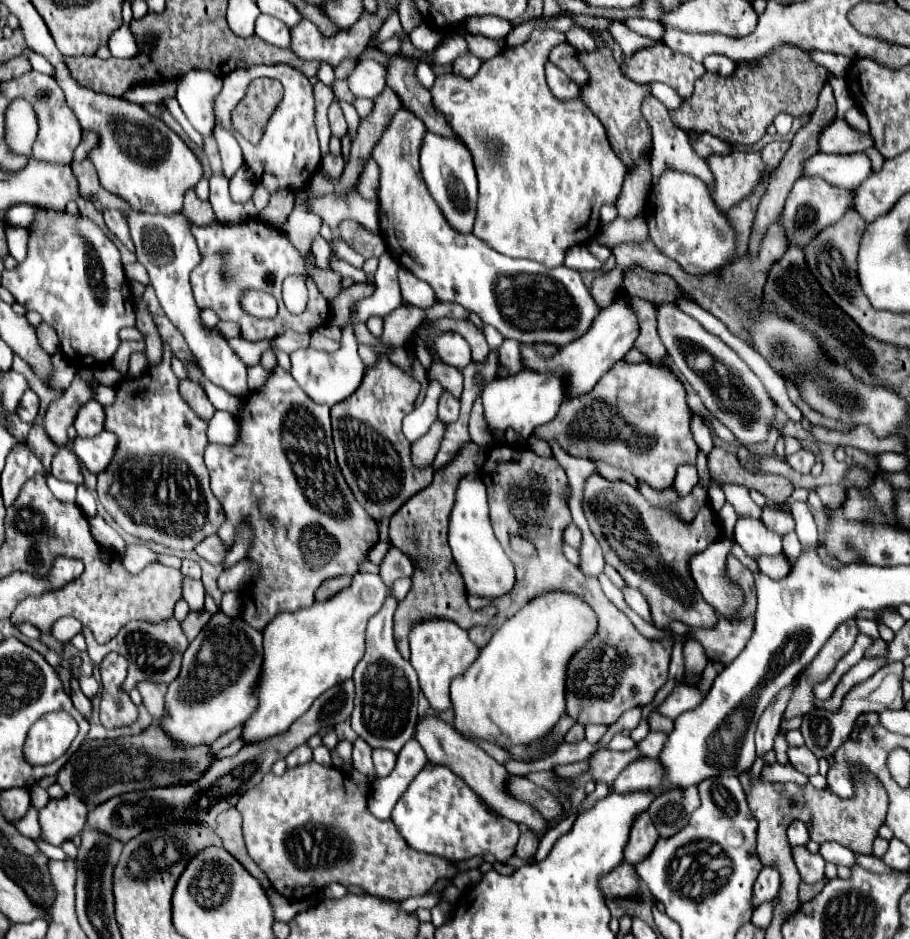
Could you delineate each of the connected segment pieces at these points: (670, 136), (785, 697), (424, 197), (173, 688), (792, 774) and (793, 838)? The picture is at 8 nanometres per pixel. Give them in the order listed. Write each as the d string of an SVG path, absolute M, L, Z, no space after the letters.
M650 95L648 99L644 99L642 113L644 113L646 121L650 123L650 127L652 127L652 135L654 135L654 149L652 149L650 155L652 173L651 188L654 188L654 185L658 183L660 175L662 175L666 169L676 169L676 171L690 173L690 175L702 179L702 181L712 189L712 187L714 187L714 175L712 175L712 171L710 171L706 159L702 159L700 155L696 155L696 151L692 149L692 145L690 145L690 141L688 141L688 135L672 123L670 113L666 111L666 107L664 107L654 95Z
M794 679L788 687L784 687L784 691L780 691L780 695L776 695L776 699L772 699L772 703L760 715L758 727L756 727L756 755L764 755L772 749L774 735L780 729L782 713L784 713L788 701L790 701L790 695L792 695L796 683L798 683L798 679Z
M400 109L372 151L372 159L380 167L378 215L388 253L400 267L426 281L434 289L436 301L462 305L476 313L482 323L498 329L504 339L564 347L582 337L600 307L578 271L564 265L548 269L530 259L506 257L476 235L462 235L448 225L420 175L418 151L424 131L426 127L416 115Z
M216 613L206 627L198 633L198 637L188 645L182 661L182 671L168 685L166 693L166 713L158 721L166 735L174 739L182 747L196 747L196 745L210 745L226 731L244 725L248 715L256 711L256 695L252 691L256 689L256 679L260 679L260 663L264 659L262 649L262 631L256 631L248 623L244 623L240 617L228 617L224 613Z
M775 762L772 765L766 766L761 772L761 777L764 781L770 782L793 782L799 785L805 785L808 782L808 777L790 765L780 765Z
M792 821L788 827L790 845L806 845L808 843L808 827L802 821Z

